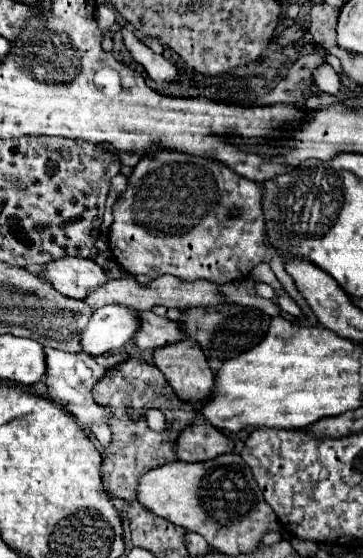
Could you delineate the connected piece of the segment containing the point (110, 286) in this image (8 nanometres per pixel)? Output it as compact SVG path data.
M132 275L124 277L124 279L110 279L104 285L88 291L88 295L84 297L84 303L92 309L104 307L104 305L124 305L136 311L148 311L154 305L164 305L164 307L178 307L178 309L188 309L188 307L202 307L202 305L218 305L222 303L222 295L218 293L216 285L208 283L208 281L178 281L172 275L160 275L156 279L152 279L148 285L140 285Z

